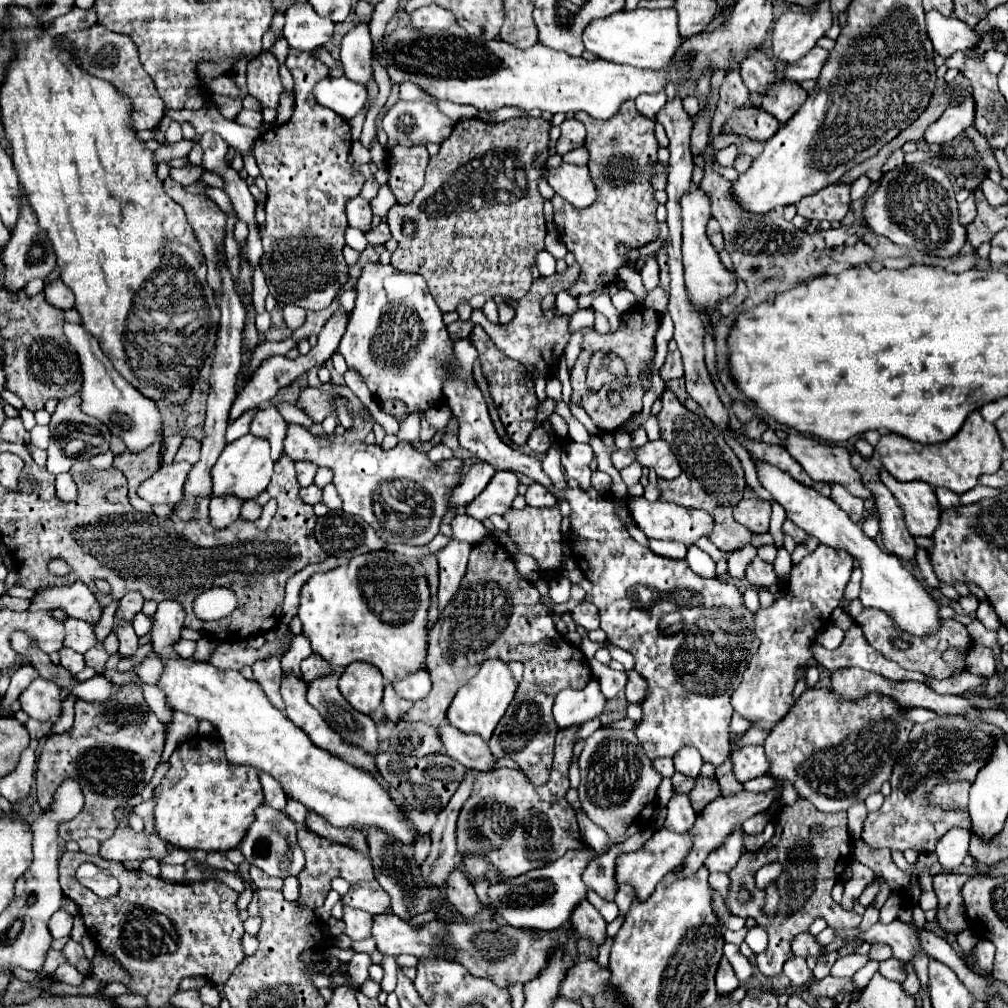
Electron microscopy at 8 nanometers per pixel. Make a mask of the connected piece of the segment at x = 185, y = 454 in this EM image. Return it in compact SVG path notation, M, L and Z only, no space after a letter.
M185 438L181 442L181 448L175 454L175 462L197 464L199 462L199 454L201 454L201 442L195 440L195 438Z

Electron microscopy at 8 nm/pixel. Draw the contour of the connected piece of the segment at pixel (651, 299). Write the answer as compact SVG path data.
M653 288L651 292L647 292L645 300L641 300L639 304L647 310L655 310L655 312L663 314L667 308L667 300L669 300L669 296L663 292L663 288Z

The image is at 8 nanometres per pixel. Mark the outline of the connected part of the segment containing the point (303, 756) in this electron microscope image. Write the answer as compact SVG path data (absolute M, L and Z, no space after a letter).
M173 658L163 664L163 672L159 676L157 688L165 692L167 706L171 710L191 714L197 720L207 720L219 730L219 736L225 744L225 756L227 762L231 762L231 766L255 766L257 770L271 774L291 800L301 802L307 810L323 816L329 824L337 828L355 828L361 830L363 834L367 834L367 830L371 828L387 830L391 838L403 842L405 846L415 846L423 836L415 830L407 810L391 796L389 788L381 786L375 780L375 776L371 776L371 772L359 770L357 766L343 762L339 756L315 746L301 728L289 722L289 718L281 710L271 706L259 682L243 678L241 672L237 670L219 670L209 662L197 662L193 658Z

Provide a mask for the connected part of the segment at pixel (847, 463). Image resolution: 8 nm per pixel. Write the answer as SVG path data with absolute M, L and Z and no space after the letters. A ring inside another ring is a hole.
M789 434L789 438L785 440L785 448L787 452L803 466L803 470L815 480L815 482L835 482L841 484L845 490L849 490L851 494L855 494L861 500L875 500L873 492L863 484L861 474L853 468L851 464L851 452L843 446L831 446L831 444L821 444L815 438L805 438L801 434Z

